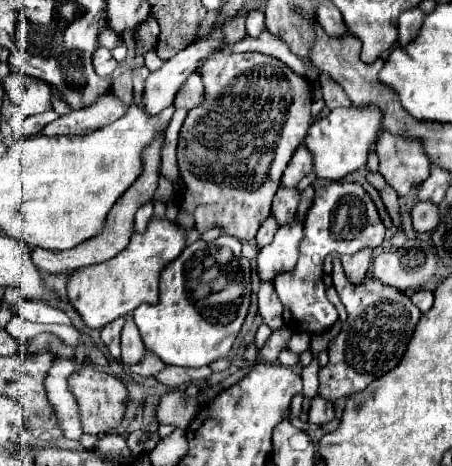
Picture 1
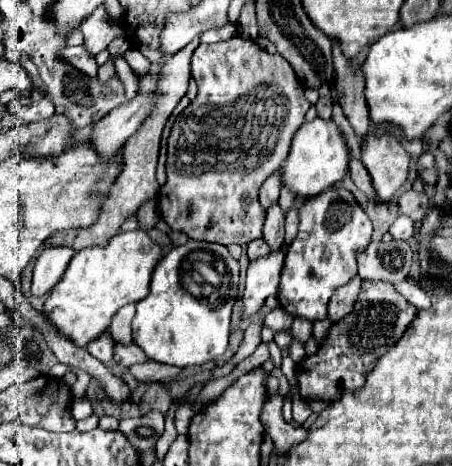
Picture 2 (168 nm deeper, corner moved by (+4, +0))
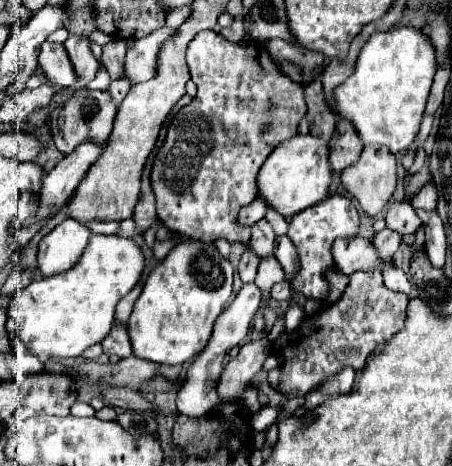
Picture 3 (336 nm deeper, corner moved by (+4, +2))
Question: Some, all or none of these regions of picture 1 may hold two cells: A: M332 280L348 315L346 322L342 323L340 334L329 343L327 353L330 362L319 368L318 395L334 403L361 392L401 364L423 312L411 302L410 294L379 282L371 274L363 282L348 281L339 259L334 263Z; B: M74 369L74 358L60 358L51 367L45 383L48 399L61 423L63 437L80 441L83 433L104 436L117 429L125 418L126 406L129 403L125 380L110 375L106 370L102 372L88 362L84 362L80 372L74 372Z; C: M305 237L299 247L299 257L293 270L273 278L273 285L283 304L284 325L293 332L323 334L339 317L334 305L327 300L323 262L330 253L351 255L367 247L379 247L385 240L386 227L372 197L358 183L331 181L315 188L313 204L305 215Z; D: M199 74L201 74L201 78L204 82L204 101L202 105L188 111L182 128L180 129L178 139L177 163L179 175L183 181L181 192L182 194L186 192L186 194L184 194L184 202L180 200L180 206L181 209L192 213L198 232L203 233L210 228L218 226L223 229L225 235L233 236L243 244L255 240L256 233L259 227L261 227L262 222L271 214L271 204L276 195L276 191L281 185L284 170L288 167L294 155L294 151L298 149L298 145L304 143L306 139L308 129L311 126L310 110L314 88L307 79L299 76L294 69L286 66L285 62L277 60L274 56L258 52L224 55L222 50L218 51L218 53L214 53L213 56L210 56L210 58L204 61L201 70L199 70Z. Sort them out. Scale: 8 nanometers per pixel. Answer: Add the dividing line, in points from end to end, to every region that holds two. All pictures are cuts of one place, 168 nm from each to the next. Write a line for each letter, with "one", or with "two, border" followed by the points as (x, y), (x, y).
A: one
B: two, border (73, 371), (67, 377), (66, 383), (77, 406), (78, 422), (82, 433)
C: one
D: one

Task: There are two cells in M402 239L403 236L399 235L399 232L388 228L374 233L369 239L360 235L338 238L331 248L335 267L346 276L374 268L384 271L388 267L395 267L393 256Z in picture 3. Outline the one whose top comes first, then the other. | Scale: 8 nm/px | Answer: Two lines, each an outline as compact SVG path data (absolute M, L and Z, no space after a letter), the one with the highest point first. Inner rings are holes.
M388 228L374 233L374 236L369 238L371 244L375 246L379 259L393 259L396 250L403 241L402 239L403 236L399 235L399 232L391 231Z
M360 235L338 238L331 248L331 253L335 267L346 276L374 268L384 271L388 267L395 267L394 259L379 259L375 246Z

